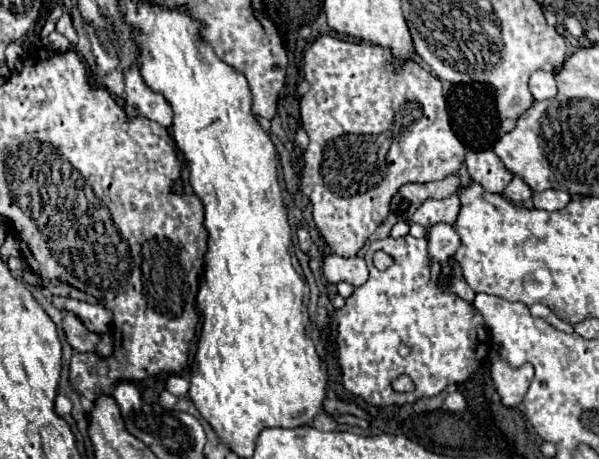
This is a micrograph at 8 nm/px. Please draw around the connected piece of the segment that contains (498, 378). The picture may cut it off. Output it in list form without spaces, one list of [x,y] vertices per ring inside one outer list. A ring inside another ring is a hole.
[[[493,352],[489,362],[491,362],[491,378],[501,396],[501,402],[505,406],[517,406],[533,380],[533,366],[523,364],[521,368],[513,368],[505,360],[501,360],[499,352]]]

